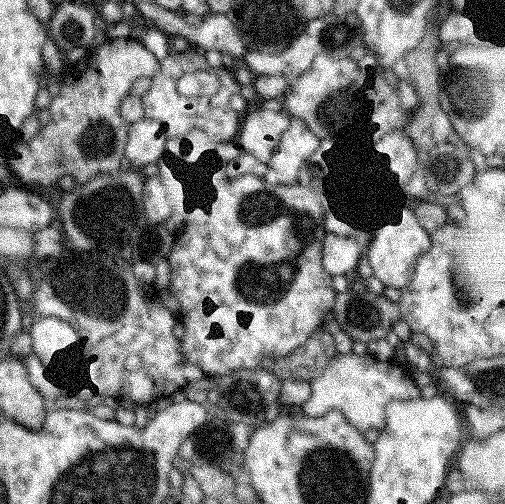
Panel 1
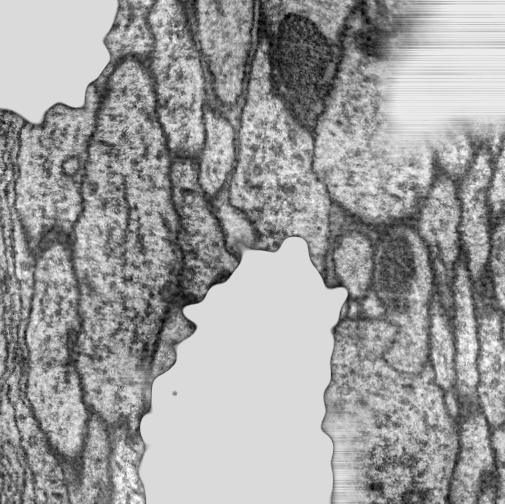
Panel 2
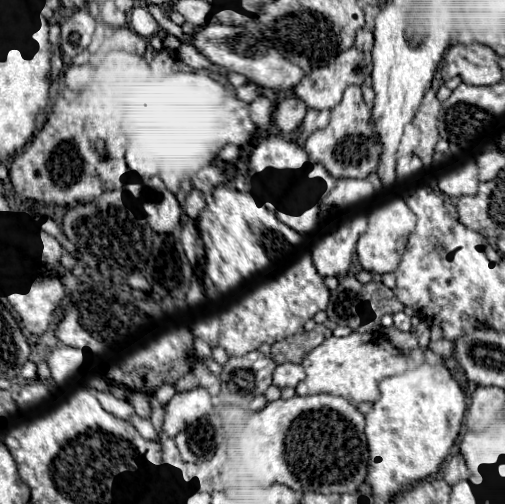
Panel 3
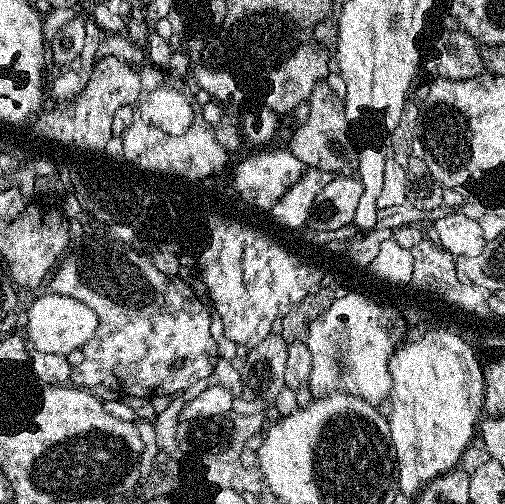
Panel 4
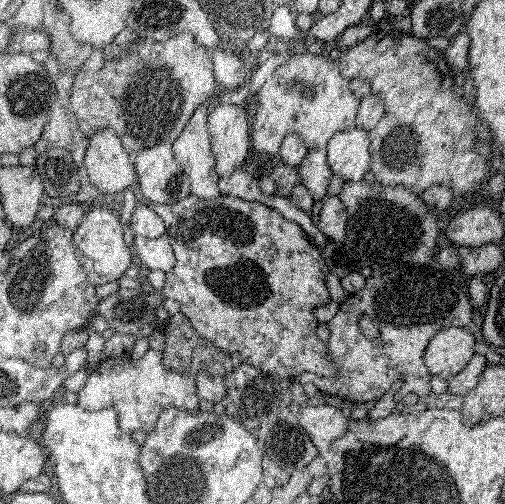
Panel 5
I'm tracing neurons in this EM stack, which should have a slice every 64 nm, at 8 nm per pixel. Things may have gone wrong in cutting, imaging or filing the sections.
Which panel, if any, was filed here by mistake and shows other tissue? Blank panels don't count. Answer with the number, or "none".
2

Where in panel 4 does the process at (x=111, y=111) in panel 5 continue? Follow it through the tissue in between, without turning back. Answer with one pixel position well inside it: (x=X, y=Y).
(x=331, y=143)

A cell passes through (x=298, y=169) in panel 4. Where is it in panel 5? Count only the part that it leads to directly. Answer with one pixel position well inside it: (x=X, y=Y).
(x=228, y=136)

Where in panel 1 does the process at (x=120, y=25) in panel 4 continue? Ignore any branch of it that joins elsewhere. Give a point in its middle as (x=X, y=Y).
(x=112, y=12)

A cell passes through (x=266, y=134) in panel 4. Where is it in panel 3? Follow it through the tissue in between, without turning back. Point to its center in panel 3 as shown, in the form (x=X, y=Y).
(x=290, y=113)

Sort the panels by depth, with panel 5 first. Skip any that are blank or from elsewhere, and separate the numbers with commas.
5, 1, 3, 4

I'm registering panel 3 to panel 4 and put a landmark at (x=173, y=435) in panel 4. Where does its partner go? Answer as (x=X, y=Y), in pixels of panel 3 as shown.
(x=173, y=446)

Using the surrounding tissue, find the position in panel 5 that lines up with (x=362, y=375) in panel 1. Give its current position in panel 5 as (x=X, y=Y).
(x=142, y=372)

